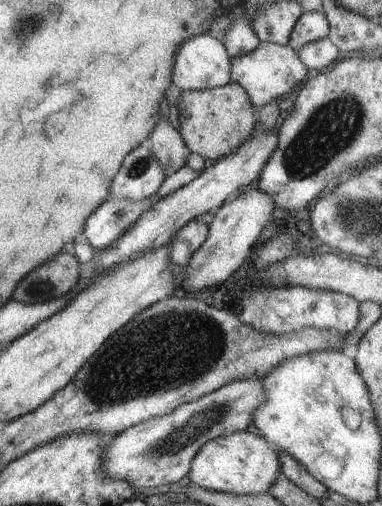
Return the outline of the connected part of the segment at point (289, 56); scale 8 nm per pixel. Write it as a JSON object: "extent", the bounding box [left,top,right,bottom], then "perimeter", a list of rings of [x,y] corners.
{"extent":[230,42,308,109],"perimeter":[[[260,42],[252,53],[240,54],[240,57],[232,59],[230,79],[246,89],[252,105],[257,109],[262,108],[270,101],[280,101],[282,95],[290,93],[298,83],[304,83],[308,75],[308,69],[298,53],[288,45]]]}

